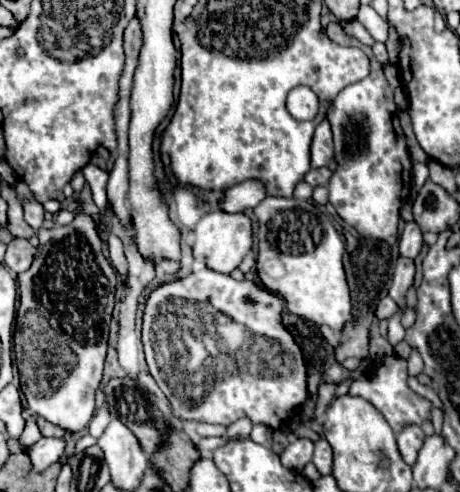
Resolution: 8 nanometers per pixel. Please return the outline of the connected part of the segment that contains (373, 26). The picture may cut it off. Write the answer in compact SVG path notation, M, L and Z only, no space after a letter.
M361 6L357 20L367 28L367 32L373 36L373 40L377 40L377 42L387 42L389 24L387 24L371 6Z

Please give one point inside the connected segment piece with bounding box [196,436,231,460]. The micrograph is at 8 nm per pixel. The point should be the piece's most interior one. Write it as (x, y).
(208, 445)

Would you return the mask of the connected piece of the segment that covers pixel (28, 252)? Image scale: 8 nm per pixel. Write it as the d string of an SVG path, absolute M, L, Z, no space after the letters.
M13 238L7 246L7 252L5 252L5 264L15 270L17 274L19 272L25 272L33 258L35 258L35 248L29 244L29 240L23 240L23 238Z

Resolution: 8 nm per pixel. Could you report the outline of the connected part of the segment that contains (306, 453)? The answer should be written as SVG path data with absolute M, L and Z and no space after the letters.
M293 438L281 454L281 464L293 472L301 472L313 456L313 442L309 438Z

